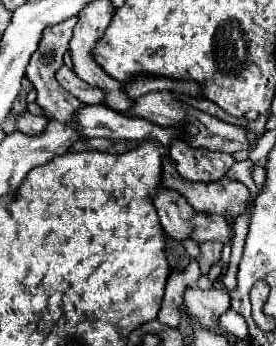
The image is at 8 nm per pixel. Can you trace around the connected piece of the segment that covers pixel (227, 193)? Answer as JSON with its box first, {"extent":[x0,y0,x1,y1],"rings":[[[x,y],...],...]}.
{"extent":[161,151,249,217],"rings":[[[161,151],[161,161],[163,161],[163,177],[161,183],[163,187],[177,189],[193,207],[195,211],[209,211],[209,213],[231,213],[237,217],[239,213],[247,211],[247,199],[249,191],[243,183],[237,183],[229,177],[223,177],[219,183],[189,183],[185,181],[177,169],[173,159],[167,155],[167,151]]]}

